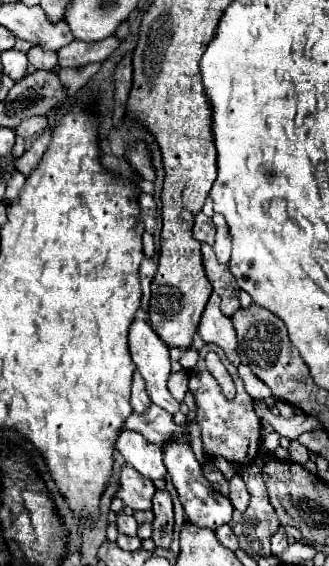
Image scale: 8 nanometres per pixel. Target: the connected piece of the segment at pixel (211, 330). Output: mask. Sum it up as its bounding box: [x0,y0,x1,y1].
[198,293,240,365]

